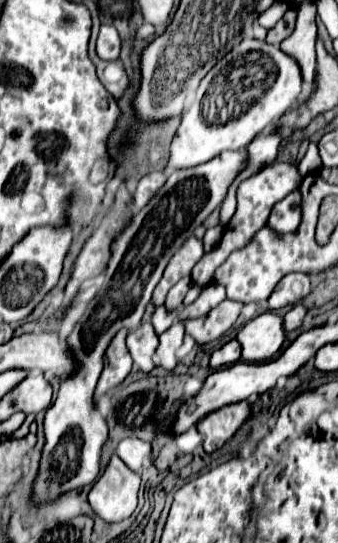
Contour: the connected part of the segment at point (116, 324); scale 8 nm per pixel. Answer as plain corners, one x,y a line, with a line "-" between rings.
244,149
244,151
224,151
222,155
214,157
208,163
202,163
202,165
190,167
190,169
178,169
178,171
170,173
166,185
162,185
162,189
158,189
158,193
150,199
150,203
138,215
134,215
130,219
130,223
122,229
122,233
118,233
118,237
114,239
112,257
110,257
106,273
104,273
104,283
102,283
100,291
96,293
96,297
88,303
86,313
74,325
74,331
68,337
68,349
70,349
70,355
74,355
78,369
60,381
58,397
54,399
54,403
50,405
50,409
46,411
46,417
44,417
46,445
44,445
44,453
42,453
42,461
40,461
40,473
38,473
38,479
34,481
34,501
36,503
52,501
54,497
58,497
70,489
94,483
94,479
98,477
100,449
102,449
104,441
108,439
106,421
100,415
98,405
94,401
96,381
98,381
102,365
104,365
104,351
120,329
132,331
140,325
146,305
150,303
152,291
158,285
158,281
164,273
164,267
168,265
174,251
180,249
180,245
194,233
194,229
198,225
202,225
202,221
224,201
228,187
234,183
234,179
246,167
248,167
248,157
246,157
246,149

